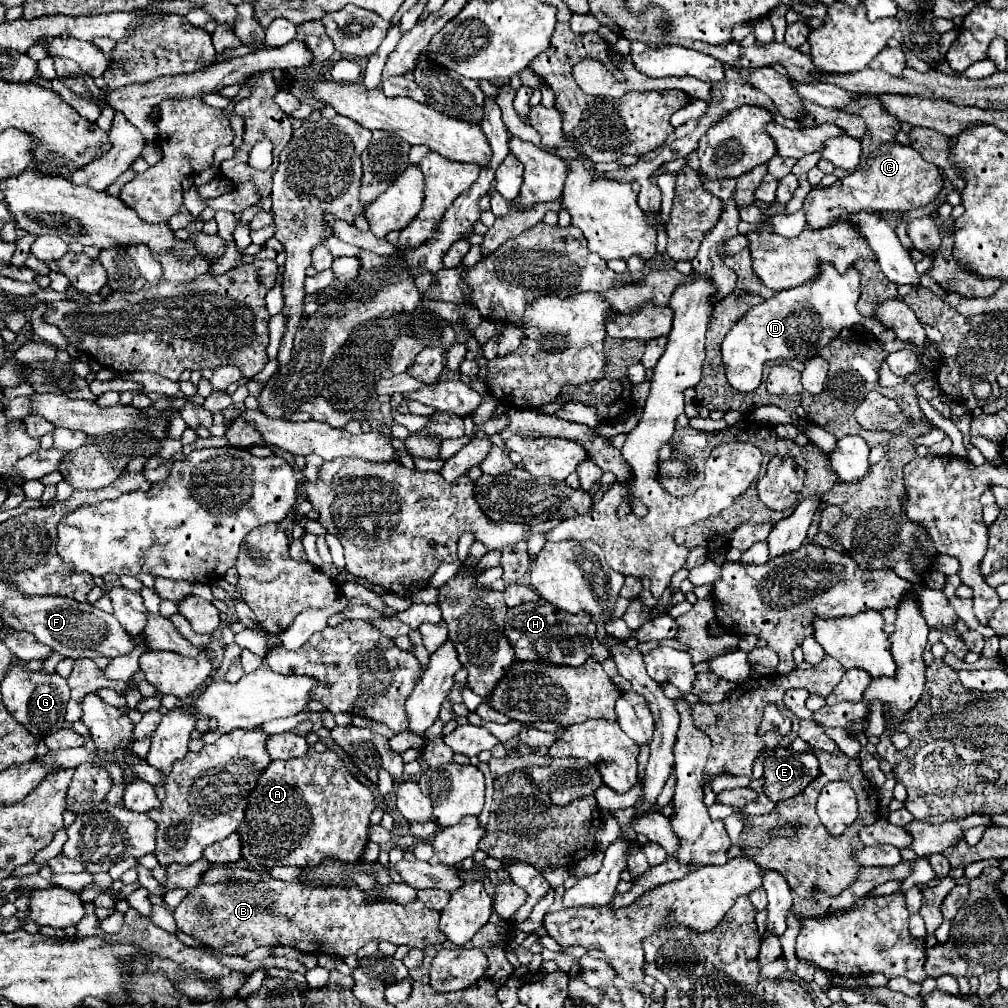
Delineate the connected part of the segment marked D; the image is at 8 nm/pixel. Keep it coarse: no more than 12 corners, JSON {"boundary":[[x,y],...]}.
{"boundary":[[822,264],[818,280],[754,306],[722,342],[738,392],[768,360],[808,360],[864,322],[860,272]]}

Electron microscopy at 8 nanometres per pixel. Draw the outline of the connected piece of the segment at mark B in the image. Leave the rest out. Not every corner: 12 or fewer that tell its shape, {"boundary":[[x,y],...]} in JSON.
{"boundary":[[210,866],[174,912],[226,954],[446,940],[420,900]]}

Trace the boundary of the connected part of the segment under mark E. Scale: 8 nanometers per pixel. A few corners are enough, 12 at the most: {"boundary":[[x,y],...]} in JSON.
{"boundary":[[766,748],[764,794],[802,792],[818,776],[808,752]]}

